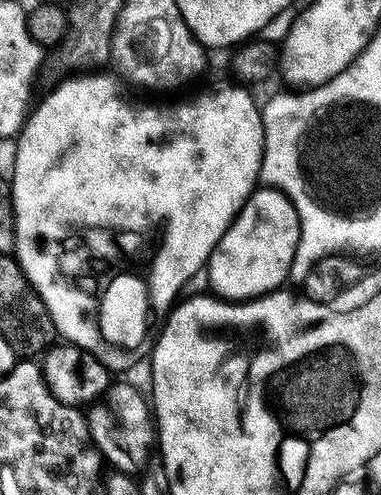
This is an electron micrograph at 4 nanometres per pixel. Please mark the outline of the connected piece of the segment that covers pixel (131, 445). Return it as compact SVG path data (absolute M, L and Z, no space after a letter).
M109 383L107 391L102 396L102 402L96 402L87 409L86 412L86 432L90 437L95 449L100 453L105 461L108 460L113 465L115 471L136 474L145 467L150 458L148 447L154 444L154 424L150 419L150 404L144 396L132 384L115 384Z

